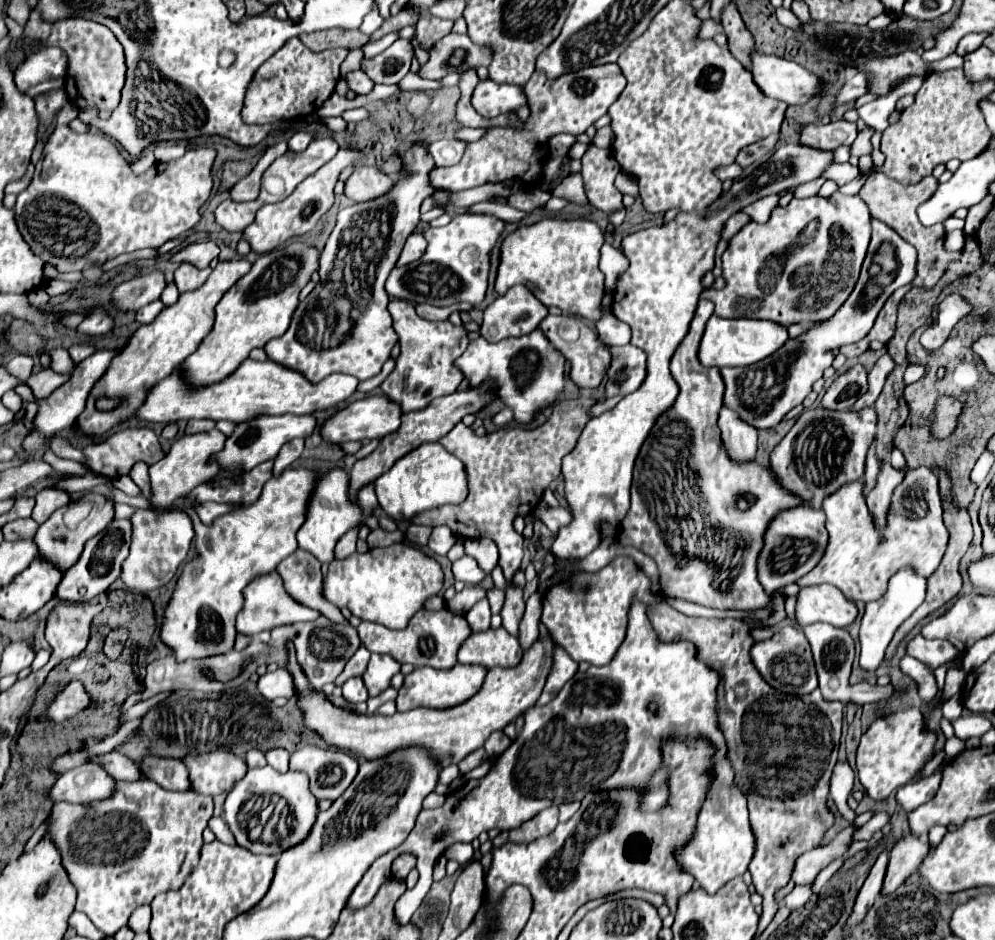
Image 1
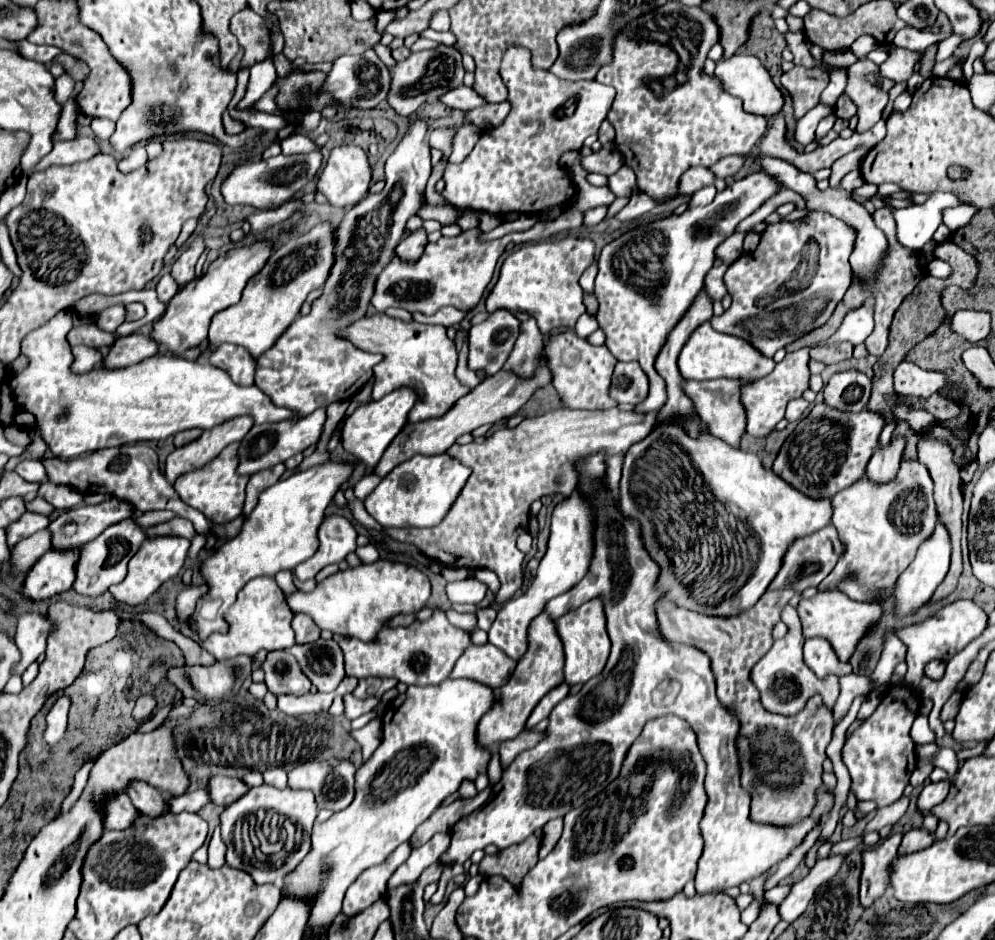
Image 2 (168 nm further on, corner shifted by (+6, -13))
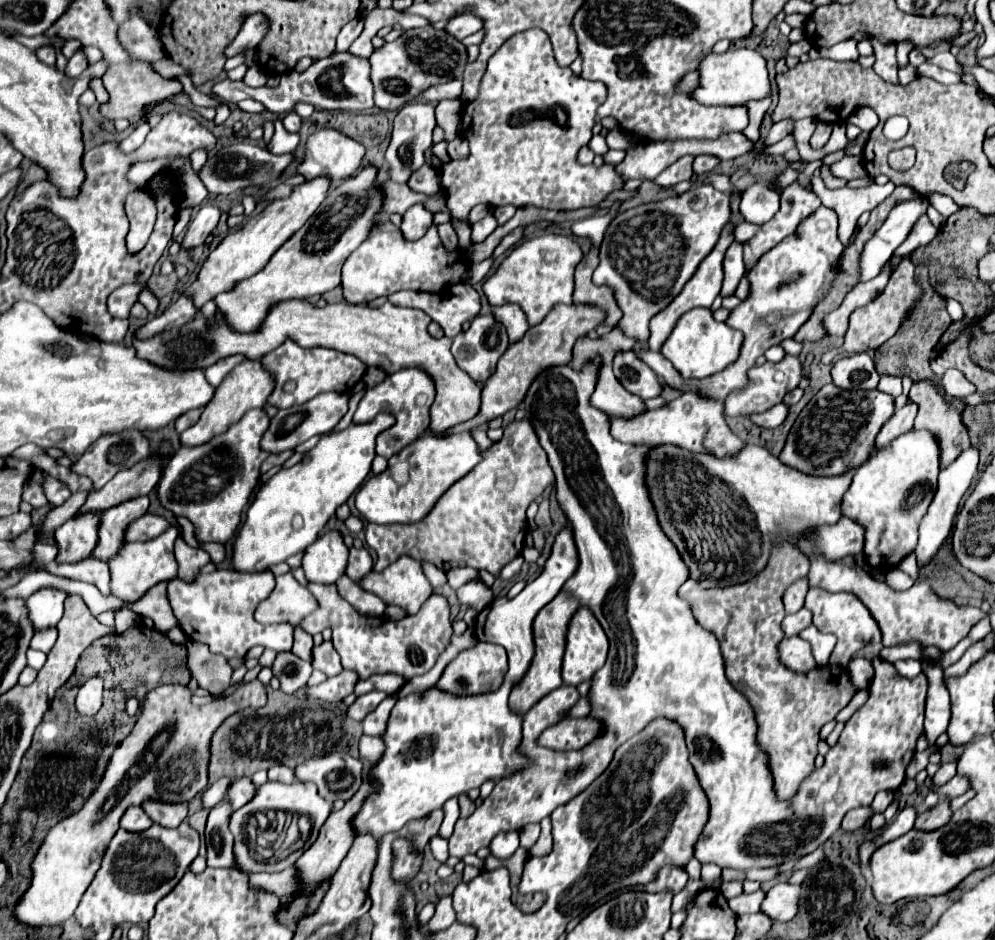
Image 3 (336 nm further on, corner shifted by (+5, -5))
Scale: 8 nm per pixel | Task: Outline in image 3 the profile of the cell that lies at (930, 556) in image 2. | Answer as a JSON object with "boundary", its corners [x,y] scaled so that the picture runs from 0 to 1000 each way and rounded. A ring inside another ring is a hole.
{"boundary":[[[976,472],[952,498],[946,500],[946,504],[944,504],[944,519],[942,519],[942,523],[938,528],[938,534],[936,534],[930,551],[924,557],[924,579],[920,583],[924,600],[930,600],[934,594],[938,594],[942,589],[942,585],[946,583],[946,579],[950,577],[950,572],[954,570],[956,560],[958,560],[958,551],[960,551],[962,540],[964,540],[964,534],[970,528],[970,523],[974,521],[978,506],[982,504],[982,496],[984,496],[984,474]]]}

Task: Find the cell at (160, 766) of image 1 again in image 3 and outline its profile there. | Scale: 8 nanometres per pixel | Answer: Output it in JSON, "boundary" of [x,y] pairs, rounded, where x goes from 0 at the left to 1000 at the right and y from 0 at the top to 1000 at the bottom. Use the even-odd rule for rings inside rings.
{"boundary":[[[222,828],[222,830],[216,832],[214,836],[210,836],[210,838],[206,840],[206,845],[204,845],[204,857],[206,857],[206,860],[214,860],[216,855],[220,855],[220,853],[226,849],[232,832],[234,832],[232,828]]]}

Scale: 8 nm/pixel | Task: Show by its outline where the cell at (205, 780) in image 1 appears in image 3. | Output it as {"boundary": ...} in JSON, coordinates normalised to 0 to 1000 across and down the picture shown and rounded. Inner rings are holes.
{"boundary":[[[240,828],[240,830],[234,830],[234,834],[228,843],[228,849],[232,851],[234,860],[238,862],[238,860],[246,857],[256,847],[256,843],[258,843],[258,838],[250,828]]]}

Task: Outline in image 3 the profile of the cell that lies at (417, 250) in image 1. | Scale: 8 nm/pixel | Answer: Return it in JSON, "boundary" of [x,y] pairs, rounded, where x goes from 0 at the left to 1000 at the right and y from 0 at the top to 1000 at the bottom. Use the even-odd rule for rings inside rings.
{"boundary":[[[417,217],[405,228],[403,247],[409,255],[421,255],[433,238],[435,238],[435,226],[431,226],[425,217]]]}

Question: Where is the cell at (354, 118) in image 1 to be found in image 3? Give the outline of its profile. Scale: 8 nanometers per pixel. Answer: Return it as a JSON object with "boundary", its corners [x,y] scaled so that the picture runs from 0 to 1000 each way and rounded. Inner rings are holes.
{"boundary":[[[279,127],[275,131],[275,143],[267,156],[275,164],[285,164],[296,160],[301,151],[302,145],[288,140],[283,128]]]}

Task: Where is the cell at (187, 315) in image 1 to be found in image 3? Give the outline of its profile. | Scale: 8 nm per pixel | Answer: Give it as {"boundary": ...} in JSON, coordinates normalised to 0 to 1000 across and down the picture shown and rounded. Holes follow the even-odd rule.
{"boundary":[[[319,187],[317,191],[309,191],[303,198],[296,198],[292,202],[292,206],[288,211],[278,211],[274,215],[270,215],[264,226],[252,230],[238,247],[230,247],[222,260],[210,270],[210,274],[206,277],[198,298],[190,304],[188,311],[192,311],[192,315],[196,315],[196,323],[204,326],[210,317],[228,311],[230,306],[234,306],[234,302],[238,298],[250,296],[252,291],[260,289],[270,274],[307,238],[307,234],[311,234],[311,230],[321,221],[321,217],[327,213],[329,202],[331,202],[333,189],[331,187]]]}

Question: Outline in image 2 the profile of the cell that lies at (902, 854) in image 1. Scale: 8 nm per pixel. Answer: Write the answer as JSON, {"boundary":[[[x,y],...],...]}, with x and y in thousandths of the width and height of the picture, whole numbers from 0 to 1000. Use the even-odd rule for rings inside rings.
{"boundary":[[[915,883],[907,891],[905,902],[903,902],[903,909],[919,909],[919,906],[925,906],[925,904],[933,902],[937,896],[939,896],[939,889],[933,887],[931,883]]]}

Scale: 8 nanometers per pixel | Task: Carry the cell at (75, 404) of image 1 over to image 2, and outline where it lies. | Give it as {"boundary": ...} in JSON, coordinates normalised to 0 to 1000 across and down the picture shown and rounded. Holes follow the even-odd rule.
{"boundary":[[[131,355],[131,357],[123,357],[115,364],[115,368],[111,370],[111,374],[103,387],[109,394],[119,394],[119,391],[139,387],[145,381],[155,379],[157,374],[159,374],[159,366],[155,362],[151,362],[149,357],[143,357],[143,355]]]}

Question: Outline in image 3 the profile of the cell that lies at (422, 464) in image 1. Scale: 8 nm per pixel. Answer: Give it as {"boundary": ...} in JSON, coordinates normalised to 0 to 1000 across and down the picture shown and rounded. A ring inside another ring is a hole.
{"boundary":[[[461,460],[451,464],[435,464],[427,462],[421,468],[413,470],[405,481],[397,483],[391,489],[391,498],[385,504],[373,506],[359,523],[357,528],[357,540],[361,543],[361,549],[375,557],[407,557],[407,555],[419,555],[429,549],[433,538],[441,532],[441,528],[457,515],[461,509],[471,504],[479,494],[483,491],[483,481],[479,470],[475,468],[473,460]],[[397,491],[409,491],[411,494],[411,511],[401,517],[393,506],[393,496]]]}

